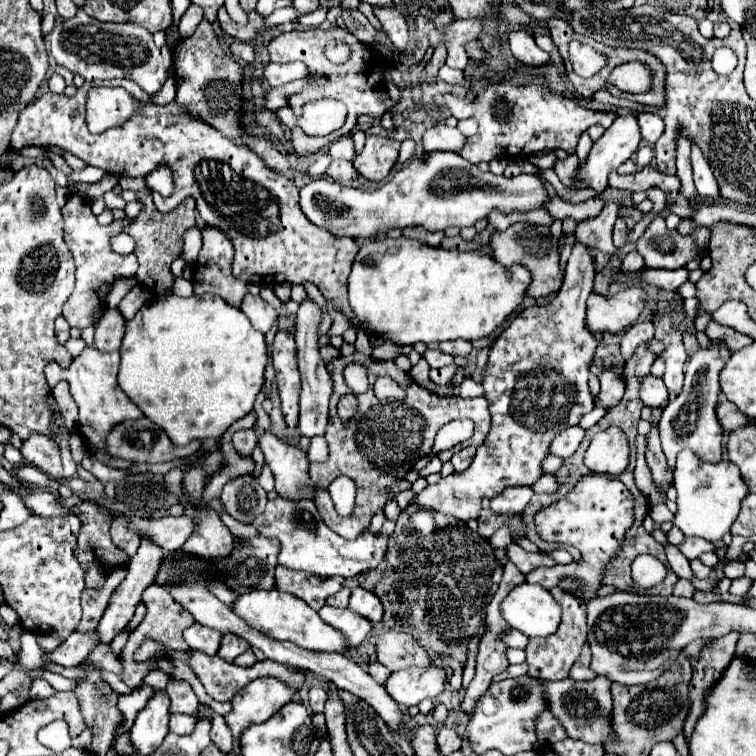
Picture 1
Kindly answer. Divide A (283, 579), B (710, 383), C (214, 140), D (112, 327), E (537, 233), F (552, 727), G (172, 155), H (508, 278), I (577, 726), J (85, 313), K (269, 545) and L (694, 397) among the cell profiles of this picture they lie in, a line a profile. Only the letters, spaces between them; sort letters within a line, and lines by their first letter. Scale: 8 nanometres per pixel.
A
B L
C G
D
E
F
H
I
J
K

